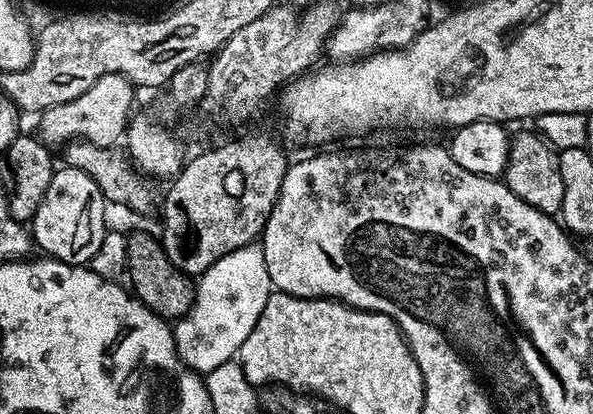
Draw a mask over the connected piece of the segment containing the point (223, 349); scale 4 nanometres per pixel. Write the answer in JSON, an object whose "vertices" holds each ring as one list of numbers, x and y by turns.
{"vertices":[[251,243,216,259,216,263,212,263,212,267,208,267,197,278,194,305,186,312,186,316,177,318,173,326,174,346,185,365,199,375,207,375,220,364,231,360,244,339,252,335,252,327,256,327,256,319,260,319,260,311,264,311,271,292,270,276,264,263,261,244]]}

